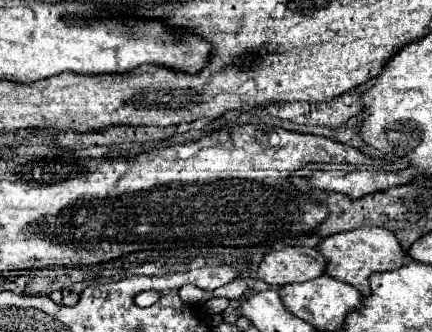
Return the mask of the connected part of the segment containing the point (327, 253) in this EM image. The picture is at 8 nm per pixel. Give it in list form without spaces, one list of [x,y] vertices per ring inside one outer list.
[[[359,226],[355,230],[331,234],[331,236],[323,238],[317,248],[319,248],[319,252],[323,252],[323,256],[327,260],[327,274],[341,282],[355,286],[365,298],[371,292],[369,276],[373,272],[401,268],[407,258],[405,250],[399,246],[399,240],[395,238],[395,234],[391,234],[391,230],[379,228],[379,226]]]

